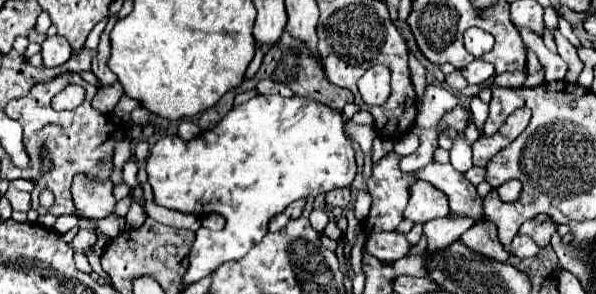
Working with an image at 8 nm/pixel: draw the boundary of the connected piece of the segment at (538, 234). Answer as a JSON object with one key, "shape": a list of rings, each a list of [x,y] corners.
{"shape":[[[526,221],[522,227],[520,227],[520,235],[528,235],[532,237],[540,247],[546,247],[550,245],[550,235],[556,231],[556,225],[552,223],[544,223],[544,225],[536,225],[534,221]]]}

